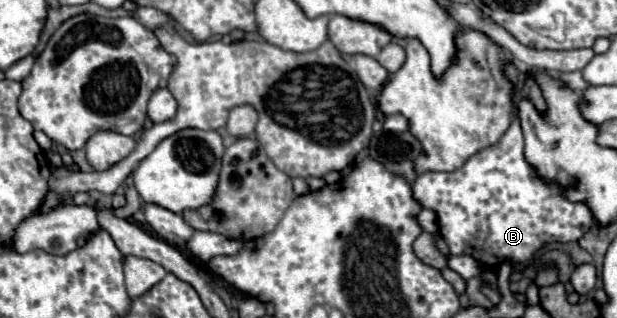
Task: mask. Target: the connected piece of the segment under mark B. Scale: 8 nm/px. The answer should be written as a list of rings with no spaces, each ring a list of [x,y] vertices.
[[[513,115],[509,131],[493,147],[475,153],[461,169],[451,173],[423,173],[413,185],[413,197],[423,209],[437,213],[439,233],[449,245],[451,255],[469,255],[483,269],[493,269],[499,263],[511,261],[513,265],[523,265],[533,259],[533,255],[543,247],[543,243],[555,239],[559,243],[579,241],[583,227],[593,223],[591,209],[585,203],[569,203],[557,185],[543,183],[523,155],[523,135],[517,115]]]

